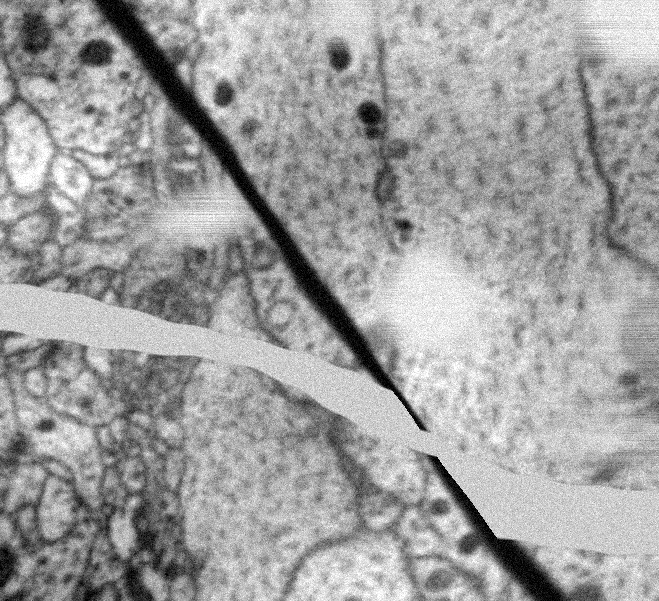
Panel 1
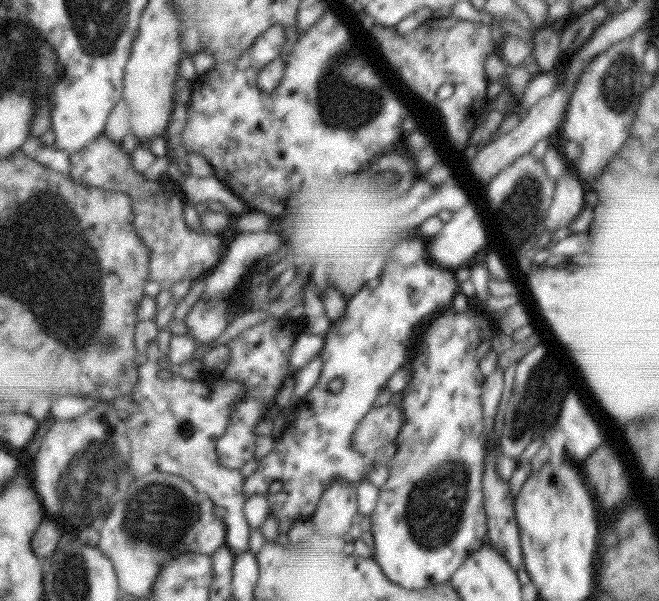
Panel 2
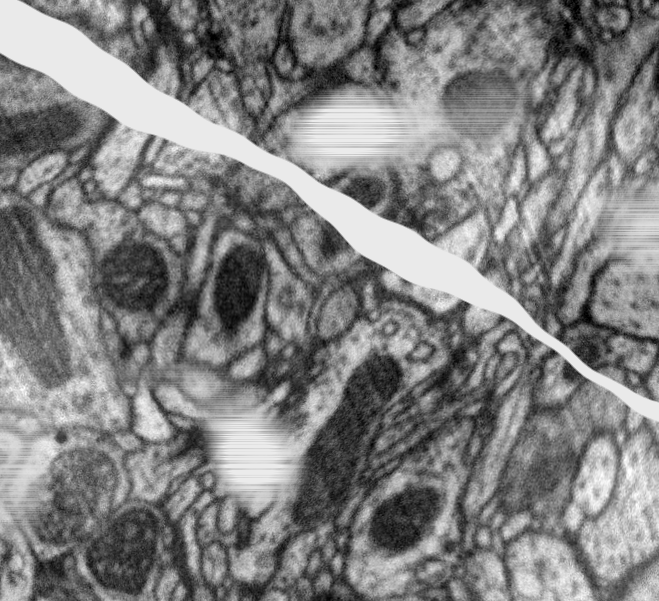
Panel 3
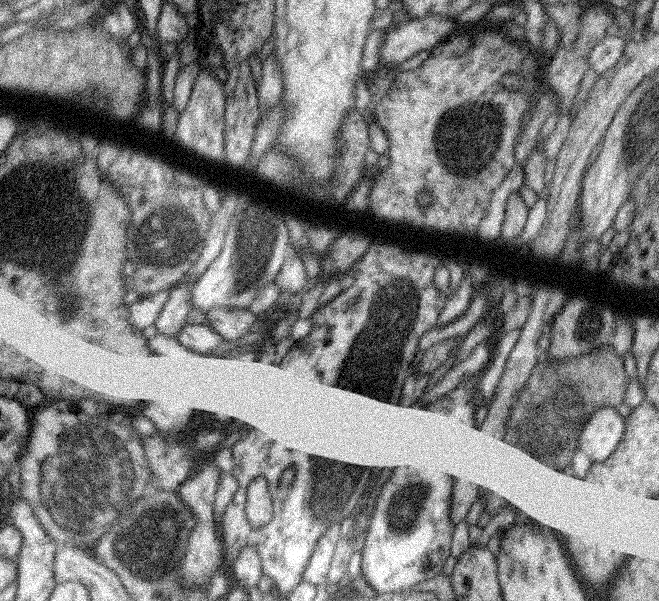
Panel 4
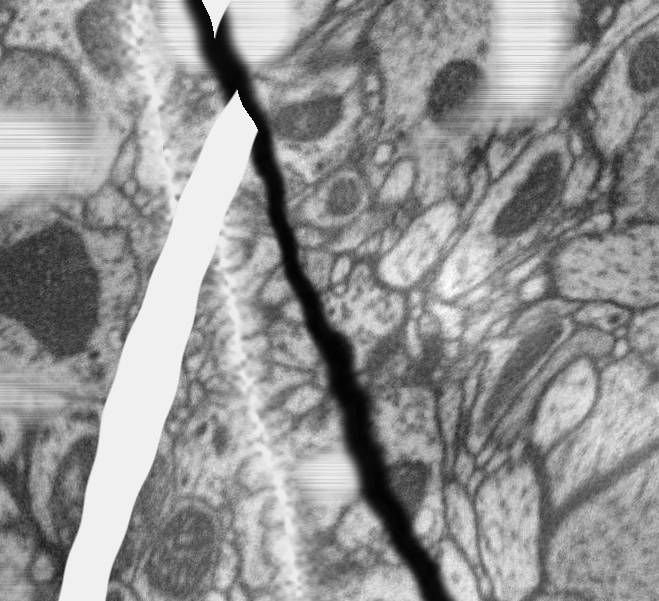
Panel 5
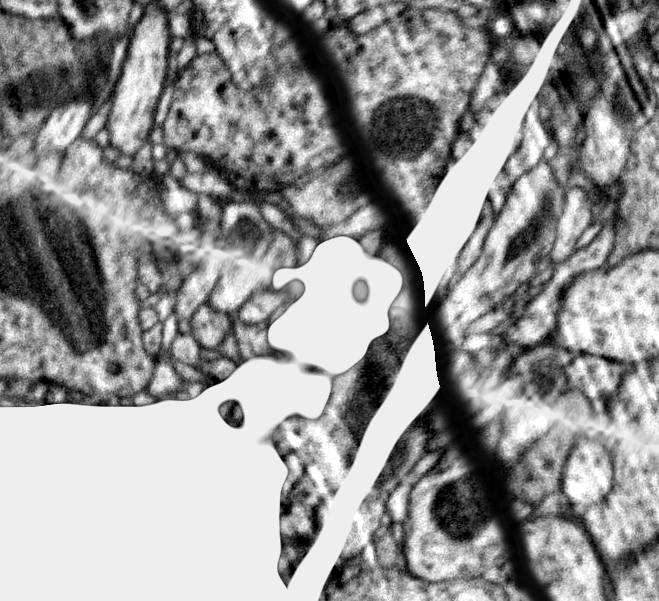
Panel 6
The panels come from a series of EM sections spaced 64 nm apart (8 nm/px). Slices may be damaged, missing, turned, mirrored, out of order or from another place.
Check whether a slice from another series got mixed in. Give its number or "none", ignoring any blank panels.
1

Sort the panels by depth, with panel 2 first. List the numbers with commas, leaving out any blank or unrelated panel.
2, 5, 6, 3, 4

